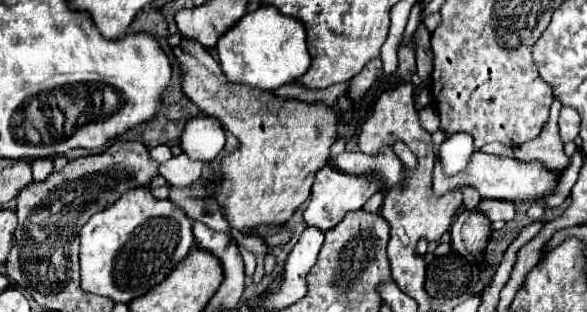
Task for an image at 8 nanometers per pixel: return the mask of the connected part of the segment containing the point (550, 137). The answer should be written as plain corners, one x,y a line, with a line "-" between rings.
554,100
552,108
550,108
550,120
548,120
546,128
542,130
542,136
538,136
538,140
530,140
530,142
514,148
514,156
518,160
540,162
550,172
562,172
568,166
570,158
564,154
562,140
558,136
560,108
562,108
562,104
558,104
558,100

